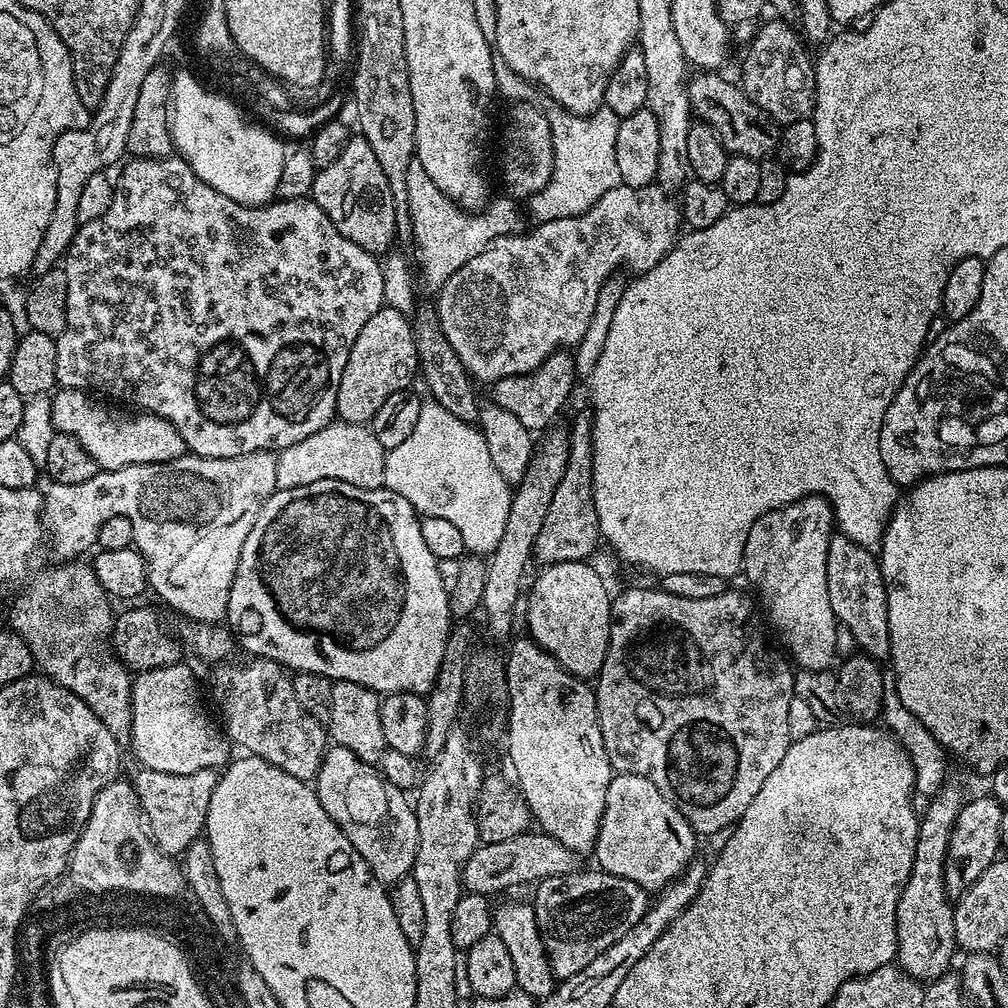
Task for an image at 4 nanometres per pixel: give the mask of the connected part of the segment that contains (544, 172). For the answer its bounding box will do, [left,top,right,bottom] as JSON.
[500,104,552,202]

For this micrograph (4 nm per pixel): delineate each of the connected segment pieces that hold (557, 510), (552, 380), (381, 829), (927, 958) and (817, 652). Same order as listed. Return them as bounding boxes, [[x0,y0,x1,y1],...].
[[532,414,600,567],[493,350,578,434],[314,746,418,886],[896,811,958,982],[742,496,838,672]]

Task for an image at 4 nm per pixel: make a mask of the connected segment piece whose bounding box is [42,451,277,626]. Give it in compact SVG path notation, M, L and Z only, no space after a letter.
M271 451L251 452L250 454L242 454L234 458L206 458L205 456L185 454L165 464L131 464L125 468L100 470L89 481L82 482L78 485L60 485L53 483L50 488L49 492L45 491L43 493L44 506L42 509L42 520L46 525L47 535L48 532L52 535L52 544L56 547L57 554L61 556L61 561L75 561L77 558L83 557L80 555L88 547L93 547L96 544L98 530L102 526L102 522L106 522L106 518L114 518L115 516L130 518L130 522L134 526L133 545L136 551L139 552L141 558L144 559L145 564L148 565L148 588L151 591L156 591L174 611L181 612L182 615L189 616L192 620L200 620L196 622L201 622L203 625L216 626L228 615L230 586L234 582L234 574L238 570L238 558L242 554L242 546L246 542L246 534L250 534L250 530L254 526L254 522L258 518L262 506L277 491L276 456Z

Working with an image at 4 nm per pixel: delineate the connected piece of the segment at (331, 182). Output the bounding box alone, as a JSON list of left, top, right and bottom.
[310,135,397,257]

